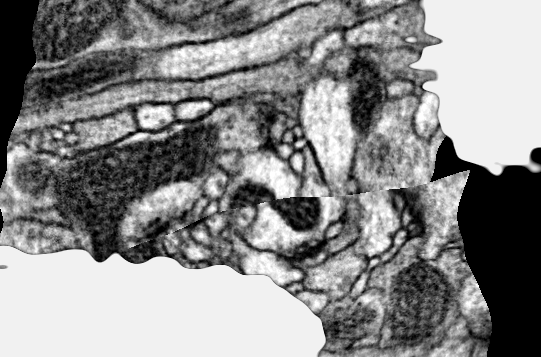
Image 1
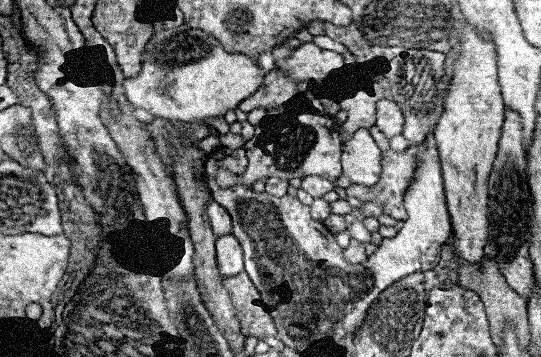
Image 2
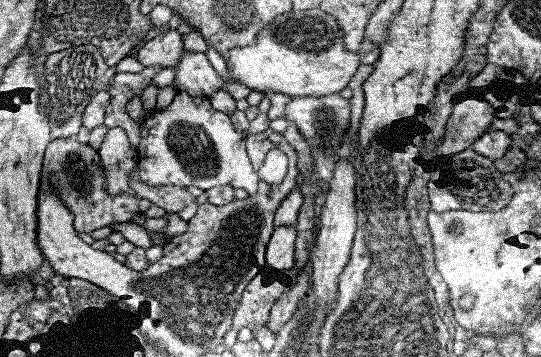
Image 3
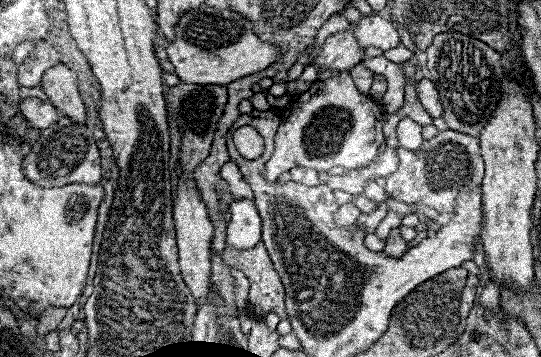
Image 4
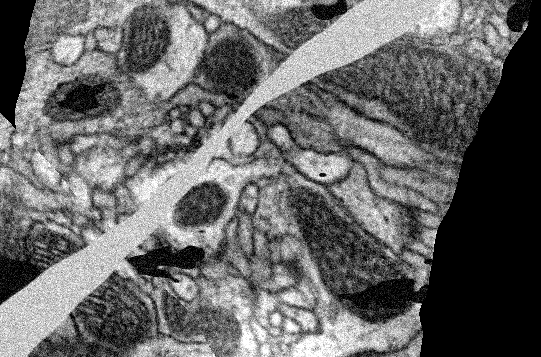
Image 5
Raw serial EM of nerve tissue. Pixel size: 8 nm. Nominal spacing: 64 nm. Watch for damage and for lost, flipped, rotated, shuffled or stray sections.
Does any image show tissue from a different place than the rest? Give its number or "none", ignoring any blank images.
none

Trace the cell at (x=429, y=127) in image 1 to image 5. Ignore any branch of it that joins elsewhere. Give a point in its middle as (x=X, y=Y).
(x=68, y=48)

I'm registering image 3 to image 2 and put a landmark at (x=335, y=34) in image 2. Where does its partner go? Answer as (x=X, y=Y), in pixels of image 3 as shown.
(x=150, y=22)

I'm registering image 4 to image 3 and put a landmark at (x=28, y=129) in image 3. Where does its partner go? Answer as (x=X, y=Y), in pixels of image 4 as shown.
(x=499, y=128)

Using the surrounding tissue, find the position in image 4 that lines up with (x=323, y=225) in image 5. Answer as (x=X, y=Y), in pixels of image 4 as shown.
(x=301, y=249)

